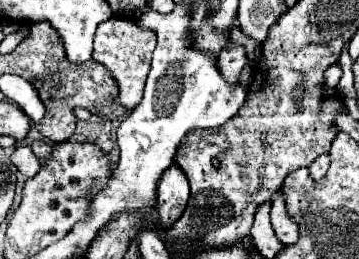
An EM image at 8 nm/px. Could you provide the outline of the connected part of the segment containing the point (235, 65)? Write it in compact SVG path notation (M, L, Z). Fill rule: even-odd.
M233 47L233 51L221 51L221 55L223 55L223 79L229 85L237 85L241 69L247 65L245 51L241 51L241 47Z

